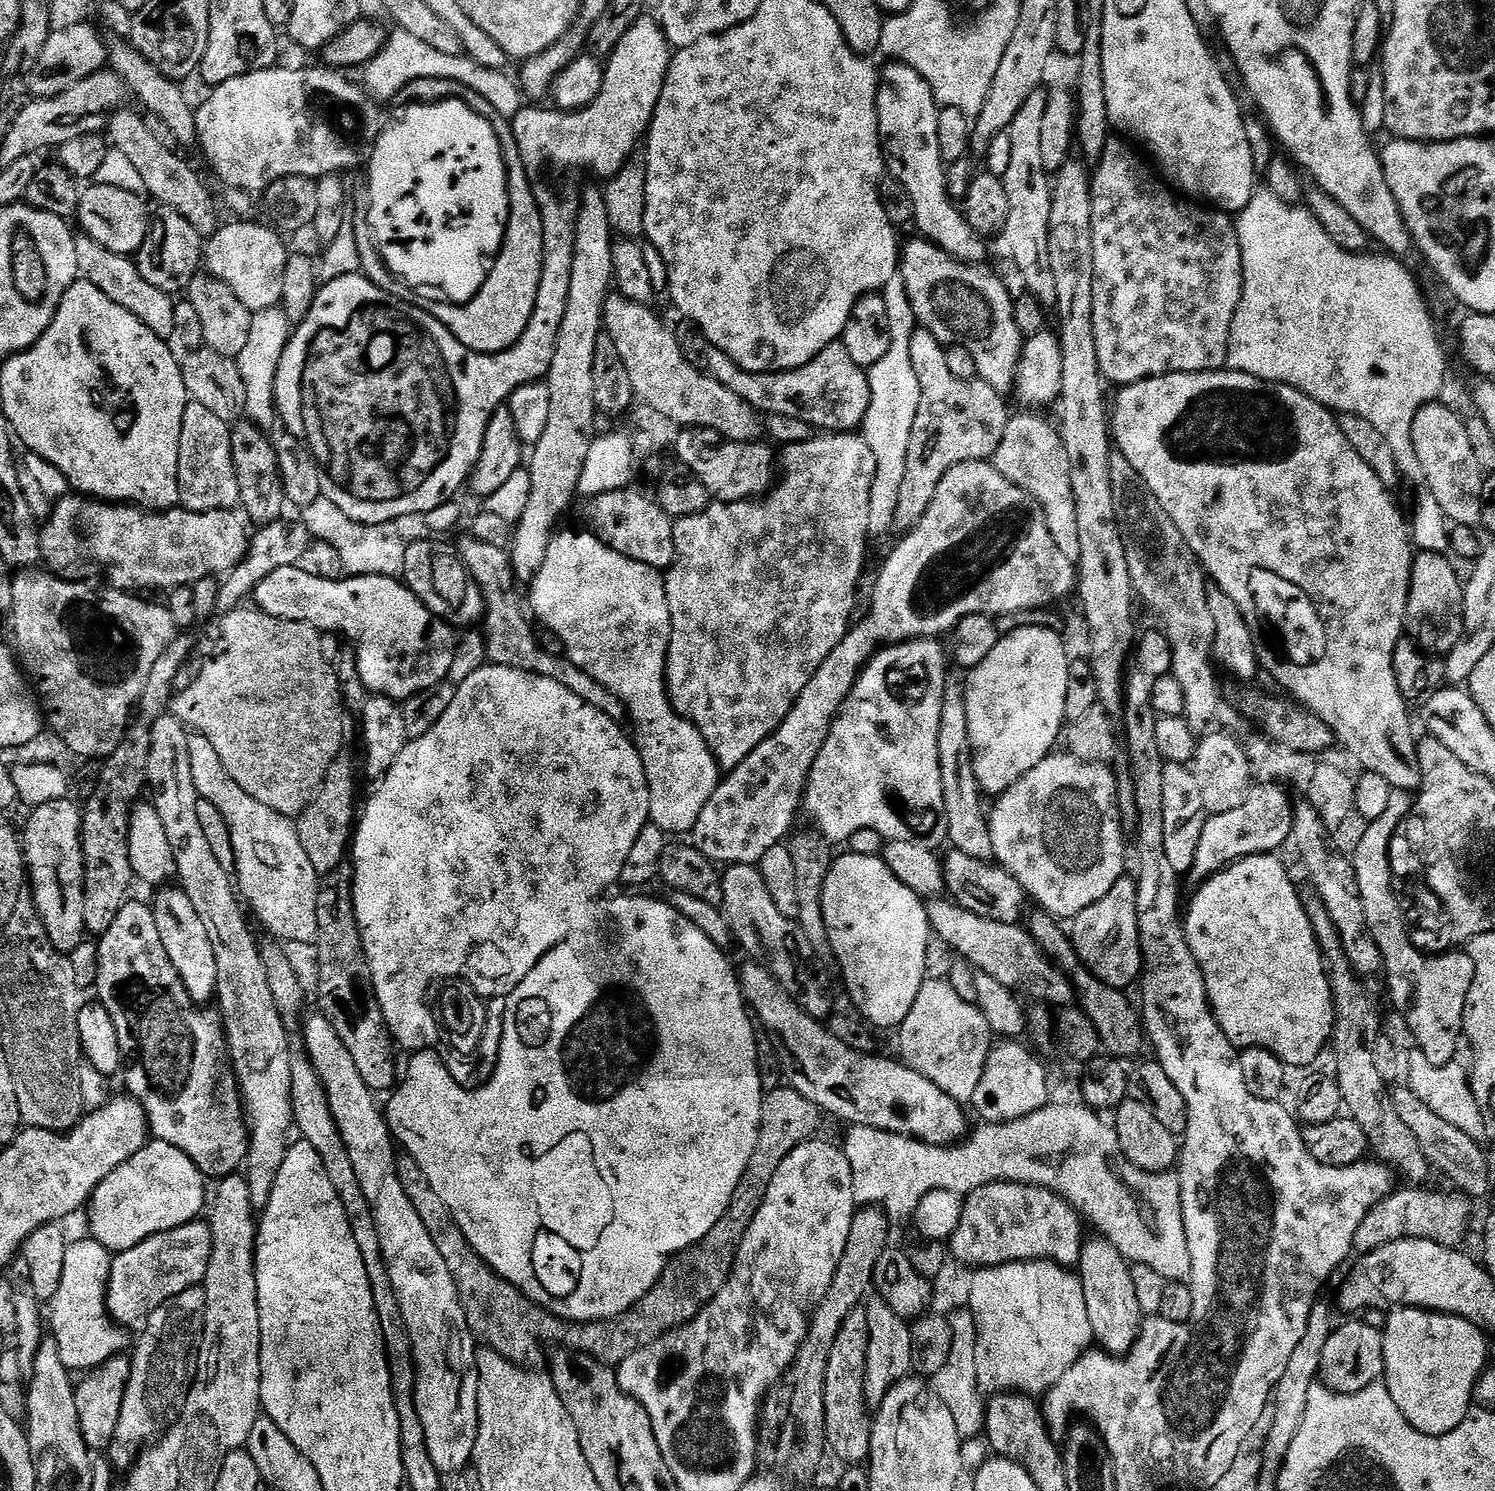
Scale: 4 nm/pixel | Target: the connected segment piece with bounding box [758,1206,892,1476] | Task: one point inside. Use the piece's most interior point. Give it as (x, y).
(791, 1427)

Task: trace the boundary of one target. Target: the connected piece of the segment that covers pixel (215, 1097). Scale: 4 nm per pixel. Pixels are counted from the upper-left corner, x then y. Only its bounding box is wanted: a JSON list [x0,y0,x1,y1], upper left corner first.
[94,899,250,1178]

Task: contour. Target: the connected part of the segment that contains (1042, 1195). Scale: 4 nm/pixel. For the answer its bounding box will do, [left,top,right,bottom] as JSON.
[950,1180,1086,1270]

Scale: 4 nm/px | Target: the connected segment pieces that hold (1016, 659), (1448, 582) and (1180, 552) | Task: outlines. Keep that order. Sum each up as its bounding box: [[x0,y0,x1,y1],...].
[[964,628,1070,798],[1404,552,1464,658],[1110,450,1220,729]]

